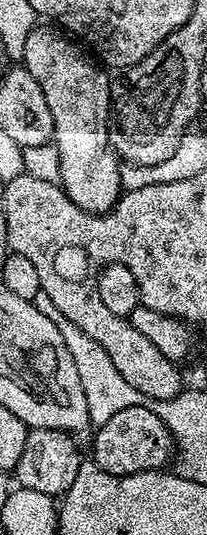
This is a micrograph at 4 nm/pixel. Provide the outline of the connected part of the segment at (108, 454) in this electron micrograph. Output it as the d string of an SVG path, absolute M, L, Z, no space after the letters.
M129 406L125 410L117 410L109 422L98 425L94 429L95 441L91 444L93 462L102 472L113 474L117 478L125 478L129 474L146 472L148 470L159 470L163 464L172 459L173 441L171 433L153 414L151 408L146 406Z

